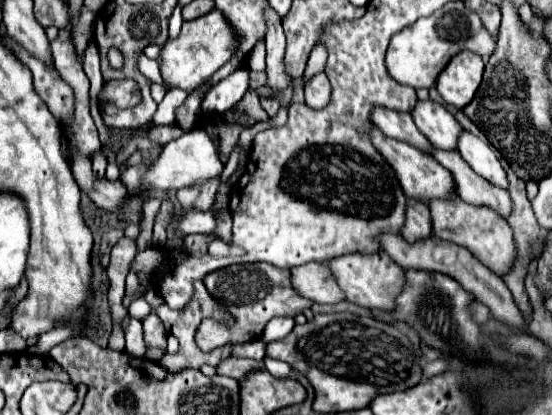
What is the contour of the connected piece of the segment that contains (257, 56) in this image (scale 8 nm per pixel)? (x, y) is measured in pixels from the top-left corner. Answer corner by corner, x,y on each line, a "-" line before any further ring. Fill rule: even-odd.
263,40
257,42
257,46
249,58
249,70
265,70
265,44
263,44

